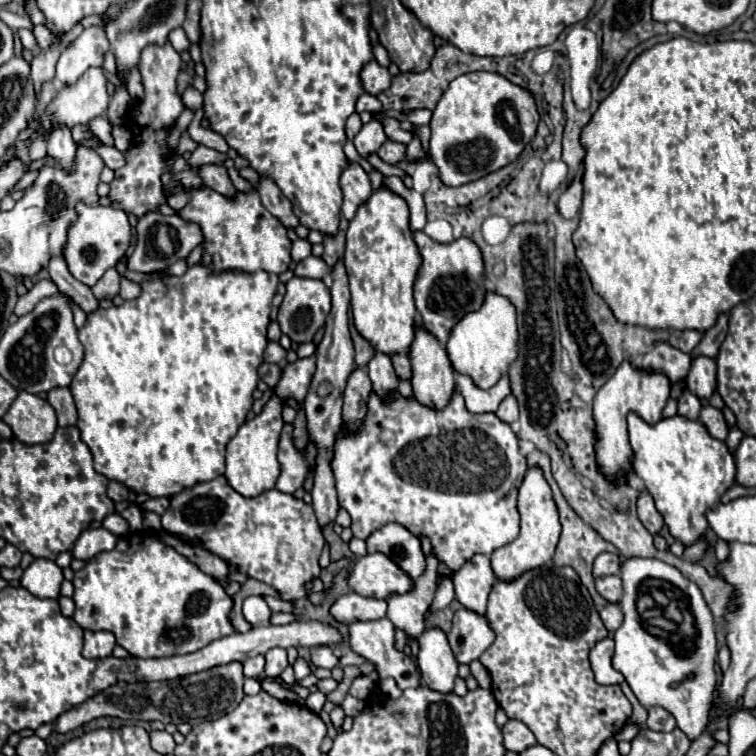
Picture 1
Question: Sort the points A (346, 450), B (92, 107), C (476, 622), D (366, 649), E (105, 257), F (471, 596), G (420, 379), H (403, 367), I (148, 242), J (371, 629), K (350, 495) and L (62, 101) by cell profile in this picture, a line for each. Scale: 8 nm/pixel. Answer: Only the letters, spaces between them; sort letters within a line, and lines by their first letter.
A K
B L
C
D J
E
F
G
H
I

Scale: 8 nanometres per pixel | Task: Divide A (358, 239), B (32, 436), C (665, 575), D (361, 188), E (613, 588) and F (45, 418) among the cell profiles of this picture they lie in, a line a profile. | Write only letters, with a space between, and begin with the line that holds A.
A
B F
C
D
E

